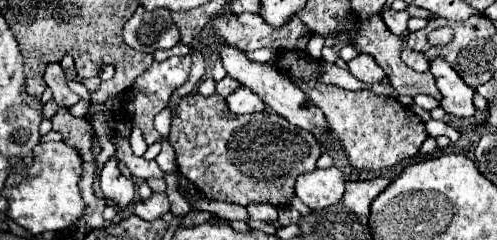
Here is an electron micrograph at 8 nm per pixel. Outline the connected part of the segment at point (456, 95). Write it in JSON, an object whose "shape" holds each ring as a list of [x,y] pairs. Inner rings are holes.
{"shape":[[[432,60],[430,72],[436,78],[436,86],[442,94],[440,106],[458,118],[472,118],[476,114],[472,96],[474,90],[464,84],[464,80],[444,62],[444,60]]]}

